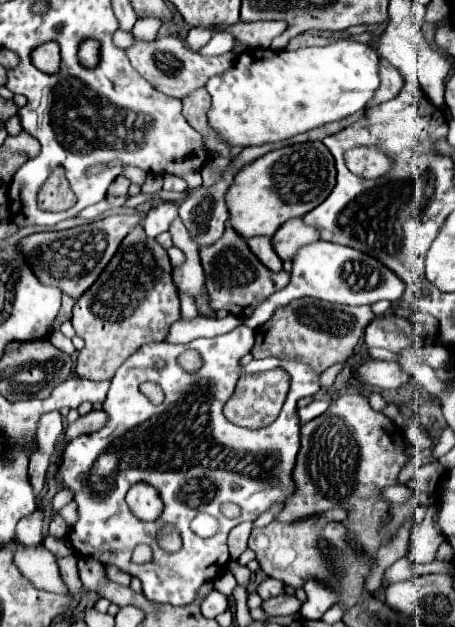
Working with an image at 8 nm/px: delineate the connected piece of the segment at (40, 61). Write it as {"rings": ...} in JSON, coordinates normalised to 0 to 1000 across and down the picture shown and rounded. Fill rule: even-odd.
{"rings":[[[101,67],[70,83],[70,102],[105,118],[127,115],[132,102],[132,73],[123,67]]]}

